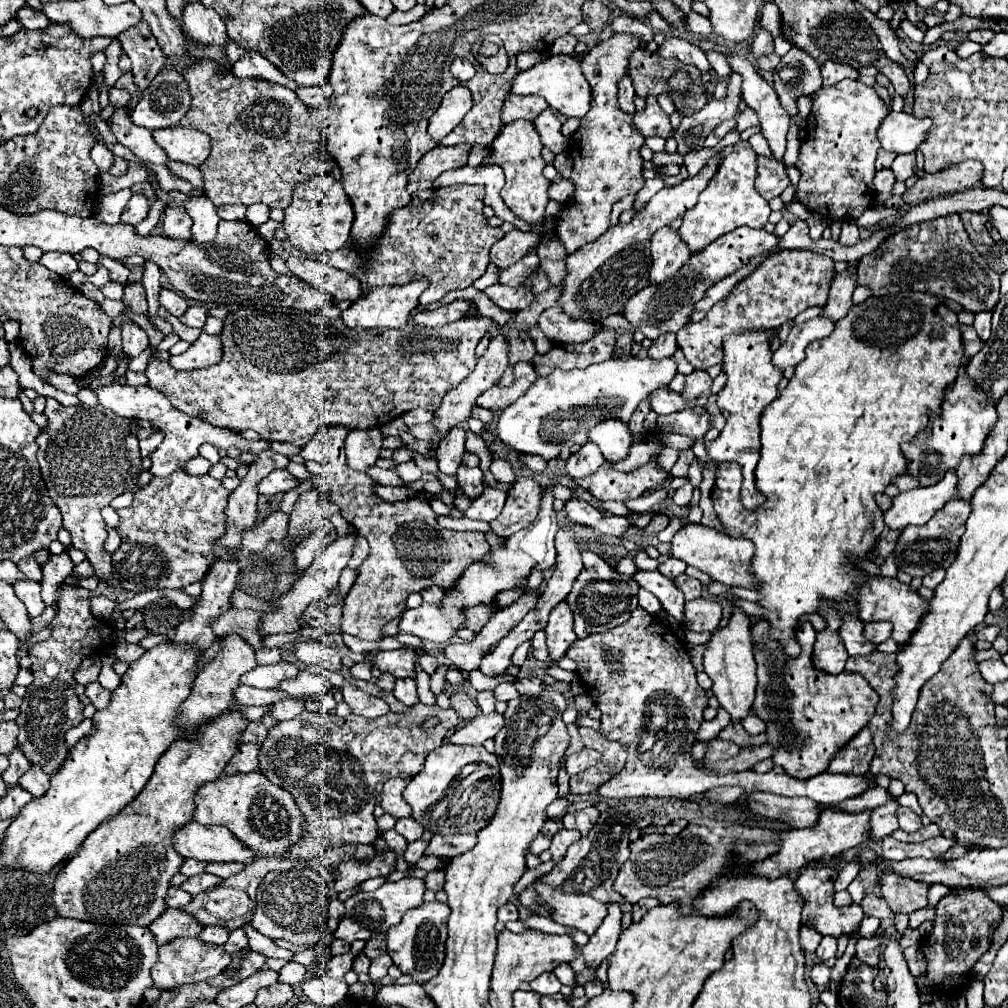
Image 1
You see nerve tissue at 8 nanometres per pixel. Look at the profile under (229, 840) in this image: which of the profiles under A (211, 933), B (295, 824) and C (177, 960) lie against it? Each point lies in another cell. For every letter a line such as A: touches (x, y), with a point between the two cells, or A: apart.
A: apart
B: touches (229, 831)
C: apart

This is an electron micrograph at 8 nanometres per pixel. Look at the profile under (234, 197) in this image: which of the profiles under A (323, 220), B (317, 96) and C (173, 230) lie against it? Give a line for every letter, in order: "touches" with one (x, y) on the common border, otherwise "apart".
A: touches (302, 181)
B: touches (297, 97)
C: apart

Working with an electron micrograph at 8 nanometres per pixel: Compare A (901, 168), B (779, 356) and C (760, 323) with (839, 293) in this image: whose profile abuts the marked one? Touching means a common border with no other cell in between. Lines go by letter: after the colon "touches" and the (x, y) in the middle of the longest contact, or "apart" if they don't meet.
A: apart
B: touches (828, 317)
C: touches (828, 289)

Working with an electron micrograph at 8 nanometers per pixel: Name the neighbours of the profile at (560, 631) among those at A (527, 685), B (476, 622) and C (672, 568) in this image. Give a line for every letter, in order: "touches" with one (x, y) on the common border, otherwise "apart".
A: apart
B: apart
C: apart

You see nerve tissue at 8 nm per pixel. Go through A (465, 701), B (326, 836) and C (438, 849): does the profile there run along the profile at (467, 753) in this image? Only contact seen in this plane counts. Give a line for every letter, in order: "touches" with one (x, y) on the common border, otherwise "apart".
A: apart
B: touches (424, 762)
C: touches (455, 833)

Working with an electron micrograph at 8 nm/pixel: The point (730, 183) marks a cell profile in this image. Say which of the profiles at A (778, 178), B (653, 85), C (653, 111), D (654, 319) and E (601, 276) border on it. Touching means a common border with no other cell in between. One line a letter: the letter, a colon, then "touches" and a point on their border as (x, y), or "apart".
A: touches (755, 180)
B: apart
C: apart
D: touches (725, 234)
E: touches (705, 188)

